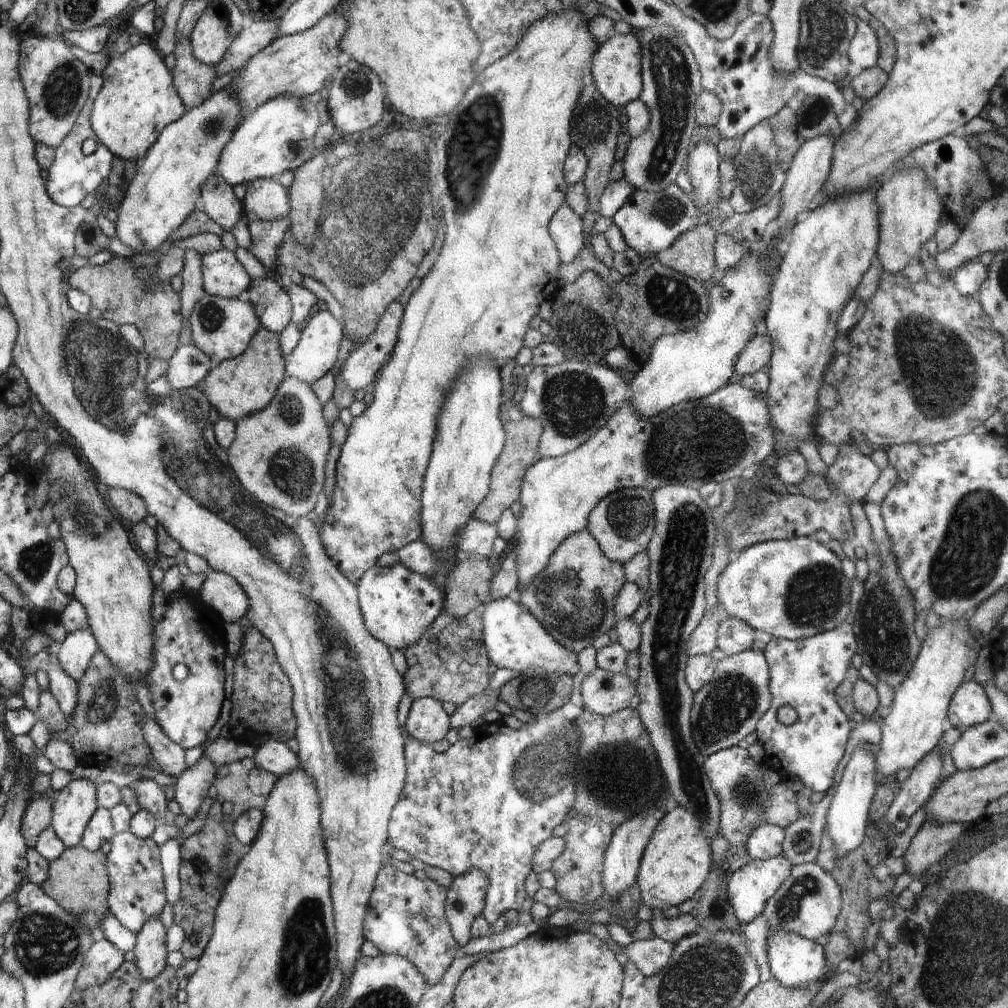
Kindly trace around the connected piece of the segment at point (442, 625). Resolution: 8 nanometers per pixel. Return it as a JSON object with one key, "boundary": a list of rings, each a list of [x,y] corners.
{"boundary":[[[480,609],[458,618],[441,612],[423,632],[420,640],[403,651],[407,672],[403,676],[406,695],[414,700],[432,697],[456,706],[484,693],[492,677],[493,667],[483,643],[483,620]]]}

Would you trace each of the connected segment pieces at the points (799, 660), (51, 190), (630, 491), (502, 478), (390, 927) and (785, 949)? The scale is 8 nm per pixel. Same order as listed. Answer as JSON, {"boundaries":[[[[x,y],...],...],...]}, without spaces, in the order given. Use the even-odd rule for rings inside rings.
{"boundaries":[[[[845,623],[835,629],[797,641],[772,637],[763,653],[770,671],[769,689],[772,700],[770,708],[756,723],[756,743],[764,748],[764,756],[768,756],[770,766],[784,779],[796,786],[806,785],[812,792],[827,792],[836,784],[834,772],[846,752],[846,742],[854,726],[838,706],[835,697],[835,690],[846,678],[852,656],[857,653],[857,642],[852,627]],[[783,705],[790,705],[798,713],[798,719],[794,724],[784,725],[778,721],[777,710]]],[[[96,75],[91,79],[91,96],[87,98],[87,102],[83,106],[83,110],[80,112],[74,128],[68,133],[66,140],[64,140],[58,148],[55,148],[53,163],[46,170],[46,173],[48,173],[48,194],[56,204],[68,208],[87,202],[86,196],[90,196],[90,192],[94,192],[94,190],[100,186],[100,182],[102,182],[108,174],[111,174],[112,164],[116,157],[111,152],[108,152],[108,147],[98,143],[98,135],[91,126],[91,113],[94,108],[94,99],[103,88],[103,78],[100,75]],[[87,138],[93,138],[98,143],[96,150],[90,155],[84,155],[82,153],[82,142]]],[[[622,488],[608,494],[592,509],[588,532],[596,539],[602,552],[613,561],[626,564],[633,556],[647,550],[655,527],[653,492],[646,488]]],[[[511,402],[502,403],[499,408],[499,417],[505,430],[505,445],[492,467],[489,493],[477,506],[472,516],[472,518],[488,524],[495,524],[506,509],[516,509],[521,493],[522,479],[525,478],[526,471],[541,459],[539,438],[543,431],[542,421],[524,415],[521,409]]],[[[389,862],[385,863],[374,881],[363,922],[363,937],[382,953],[407,958],[420,971],[428,987],[442,980],[443,974],[461,952],[446,920],[447,889],[429,878],[420,880]]],[[[772,930],[768,937],[767,957],[772,976],[783,987],[807,987],[818,981],[827,982],[832,973],[827,965],[825,947],[816,941],[785,930]]]]}

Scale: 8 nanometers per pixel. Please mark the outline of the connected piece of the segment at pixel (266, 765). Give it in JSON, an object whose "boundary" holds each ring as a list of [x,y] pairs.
{"boundary":[[[270,740],[257,748],[253,756],[255,766],[279,776],[295,772],[299,766],[298,754],[283,742]]]}

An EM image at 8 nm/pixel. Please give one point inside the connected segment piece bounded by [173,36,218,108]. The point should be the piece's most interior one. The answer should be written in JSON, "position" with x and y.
{"position":[193,79]}

